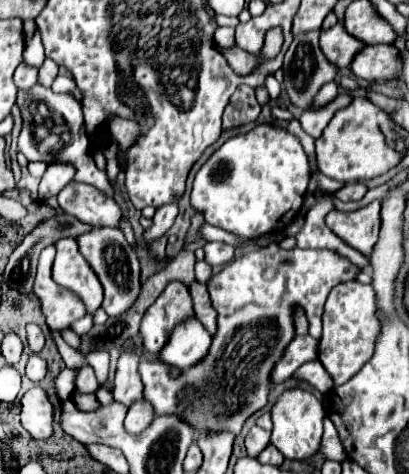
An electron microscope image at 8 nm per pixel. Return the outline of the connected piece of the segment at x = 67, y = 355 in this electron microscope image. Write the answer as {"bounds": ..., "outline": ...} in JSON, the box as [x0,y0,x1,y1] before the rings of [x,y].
{"bounds":[58,344,84,368],"outline":[[[58,344],[58,352],[60,352],[60,356],[62,356],[62,360],[66,362],[68,368],[84,366],[84,356],[78,354],[72,346],[68,346],[68,344]]]}

